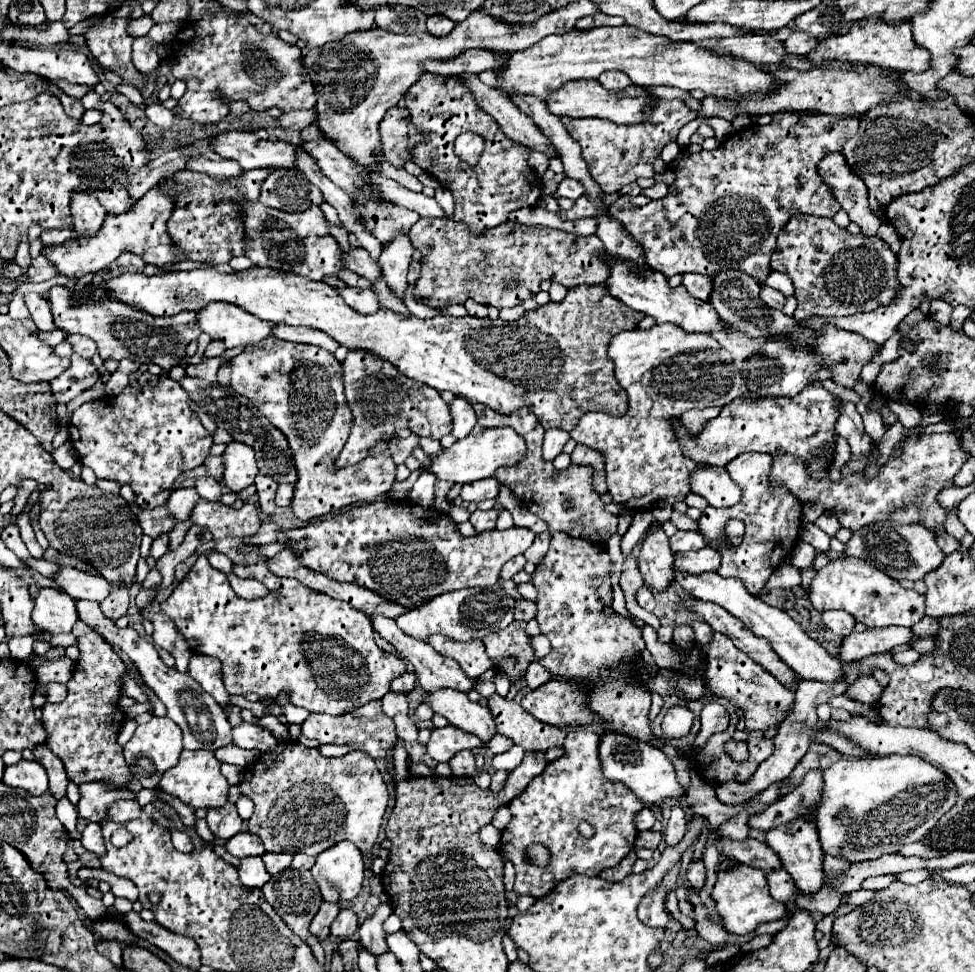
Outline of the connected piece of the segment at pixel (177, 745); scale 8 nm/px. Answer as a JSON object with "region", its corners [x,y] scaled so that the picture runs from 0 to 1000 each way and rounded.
{"region":[[[157,738],[153,744],[143,746],[138,750],[136,758],[126,766],[126,777],[128,777],[128,783],[132,787],[134,797],[138,801],[143,801],[149,812],[159,812],[163,808],[163,801],[165,801],[167,793],[179,789],[186,773],[188,773],[186,752],[171,738]]]}

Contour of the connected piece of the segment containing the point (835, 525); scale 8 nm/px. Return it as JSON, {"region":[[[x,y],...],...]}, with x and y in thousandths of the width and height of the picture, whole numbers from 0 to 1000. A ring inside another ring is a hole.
{"region":[[[850,526],[848,528],[844,528],[838,536],[836,536],[836,540],[840,542],[840,544],[844,544],[850,552],[854,552],[856,548],[858,548],[858,544],[863,542],[863,538],[861,538],[861,534],[856,534],[856,530],[852,530]]]}

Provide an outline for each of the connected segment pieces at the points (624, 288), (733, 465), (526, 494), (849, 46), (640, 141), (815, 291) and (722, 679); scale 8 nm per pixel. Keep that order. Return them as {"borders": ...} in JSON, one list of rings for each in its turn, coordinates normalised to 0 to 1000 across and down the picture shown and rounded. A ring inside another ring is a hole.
{"borders":[[[[623,258],[618,260],[618,266],[623,266],[623,273],[627,275],[627,283],[621,289],[623,299],[631,308],[641,312],[643,316],[670,326],[674,332],[696,334],[698,338],[703,338],[707,343],[729,345],[729,343],[739,341],[735,320],[731,320],[731,316],[727,312],[717,312],[717,308],[705,303],[705,297],[701,293],[688,295],[682,283],[676,283],[676,279],[668,279],[668,277],[664,277],[664,283],[655,285],[655,283],[651,283],[651,279],[647,279],[643,275],[643,271],[639,271],[639,266],[635,269],[635,266],[631,266],[631,262],[623,262]]],[[[762,466],[752,472],[744,483],[760,501],[762,513],[748,524],[725,522],[717,534],[717,542],[725,555],[725,561],[739,569],[739,583],[735,590],[739,594],[760,596],[770,612],[776,612],[785,604],[787,594],[801,581],[807,571],[811,571],[824,538],[822,517],[815,513],[815,509],[809,505],[791,505],[791,472],[793,470],[787,466]],[[748,534],[758,534],[764,538],[764,552],[758,563],[744,563],[744,559],[737,555],[744,548],[744,538]]],[[[485,415],[485,419],[495,439],[526,439],[538,452],[538,470],[524,480],[514,480],[512,485],[508,485],[508,491],[514,499],[520,499],[547,530],[555,532],[563,540],[563,546],[577,546],[586,552],[596,552],[608,559],[623,559],[627,550],[633,548],[633,530],[621,526],[621,517],[606,497],[606,480],[586,476],[584,483],[571,485],[567,476],[561,476],[557,472],[555,458],[559,441],[549,431],[549,427],[538,423],[538,419],[536,423],[526,423],[524,427],[512,427],[510,423],[497,421],[491,415]]],[[[904,20],[881,22],[881,24],[875,24],[867,36],[846,38],[840,44],[840,48],[828,55],[828,61],[832,61],[832,65],[836,67],[846,65],[846,63],[867,63],[873,67],[902,67],[908,71],[938,73],[938,75],[945,75],[953,69],[951,52],[941,48],[941,44],[934,38],[934,24],[910,26]]],[[[688,102],[688,104],[674,104],[666,122],[662,122],[659,127],[647,127],[647,129],[633,129],[633,127],[625,127],[623,122],[575,122],[577,129],[582,131],[582,135],[586,137],[586,141],[596,149],[596,157],[598,164],[604,170],[606,182],[610,184],[610,188],[614,188],[614,192],[618,192],[618,199],[631,199],[637,192],[653,186],[655,182],[670,182],[670,166],[676,162],[678,153],[686,147],[694,143],[694,137],[701,129],[705,129],[707,124],[715,122],[715,116],[709,114],[698,102]]],[[[824,219],[811,223],[801,236],[791,264],[793,279],[807,281],[813,287],[815,306],[819,310],[813,324],[815,328],[832,324],[869,326],[914,312],[922,293],[918,273],[918,260],[899,242],[871,242],[865,234],[858,234],[854,225]]],[[[735,649],[725,664],[719,664],[719,668],[725,674],[725,690],[721,692],[723,705],[731,715],[748,719],[762,731],[764,748],[768,752],[787,752],[789,748],[799,748],[799,744],[803,744],[807,731],[811,731],[811,723],[815,721],[813,711],[803,707],[785,686],[774,682],[768,674],[758,670],[750,657],[737,653]]]]}

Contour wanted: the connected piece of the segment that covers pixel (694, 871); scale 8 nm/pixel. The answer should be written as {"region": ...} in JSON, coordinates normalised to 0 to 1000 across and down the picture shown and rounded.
{"region":[[[721,886],[707,888],[707,892],[705,892],[705,904],[709,906],[709,910],[711,910],[713,917],[719,917],[719,915],[723,913],[723,904],[725,904],[725,900],[723,900]]]}

